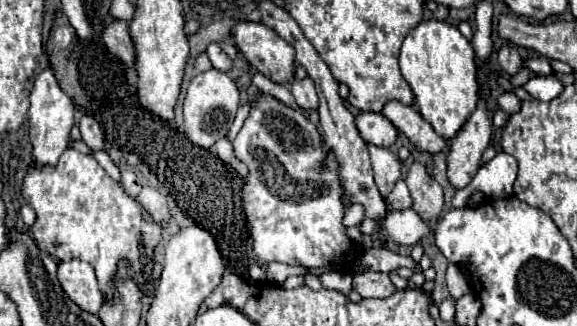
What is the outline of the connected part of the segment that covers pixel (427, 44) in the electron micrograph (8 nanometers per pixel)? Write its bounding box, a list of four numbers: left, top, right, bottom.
[400,19,480,139]

